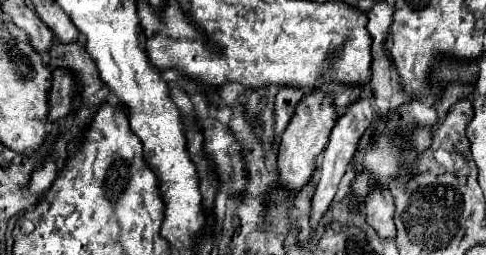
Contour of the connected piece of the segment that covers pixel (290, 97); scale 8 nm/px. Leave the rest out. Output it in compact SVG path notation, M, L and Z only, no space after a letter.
M281 88L275 96L275 134L281 134L283 128L289 124L289 120L293 118L295 106L297 102L303 98L301 90L295 88Z

